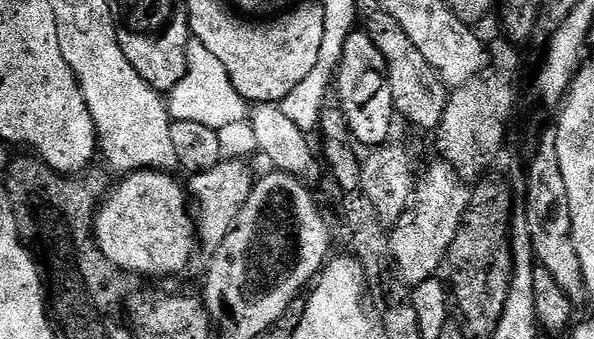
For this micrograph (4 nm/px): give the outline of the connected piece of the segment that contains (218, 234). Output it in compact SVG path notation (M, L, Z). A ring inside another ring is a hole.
M224 158L218 166L205 172L195 173L192 181L187 181L186 188L194 201L194 219L196 222L196 235L198 244L205 253L211 254L230 234L242 206L246 206L246 198L250 198L254 175L247 168L245 161L240 158Z

